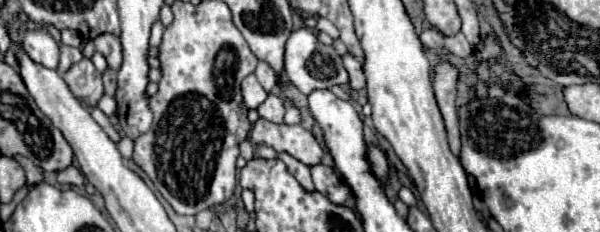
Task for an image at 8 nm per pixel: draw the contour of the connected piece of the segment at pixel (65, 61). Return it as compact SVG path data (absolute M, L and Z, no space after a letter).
M60 42L60 66L58 66L58 72L64 74L72 64L80 62L84 56L80 52L80 48L72 48L72 46L64 46Z

